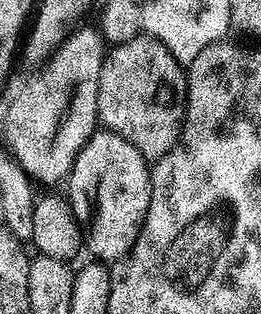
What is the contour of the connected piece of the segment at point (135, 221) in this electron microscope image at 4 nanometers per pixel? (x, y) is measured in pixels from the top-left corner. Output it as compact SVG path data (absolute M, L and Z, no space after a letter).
M109 130L95 131L89 142L79 150L74 165L70 167L68 201L81 228L85 251L90 251L95 261L117 262L130 252L130 247L136 242L144 218L148 214L150 169L151 165L138 153L136 146Z

